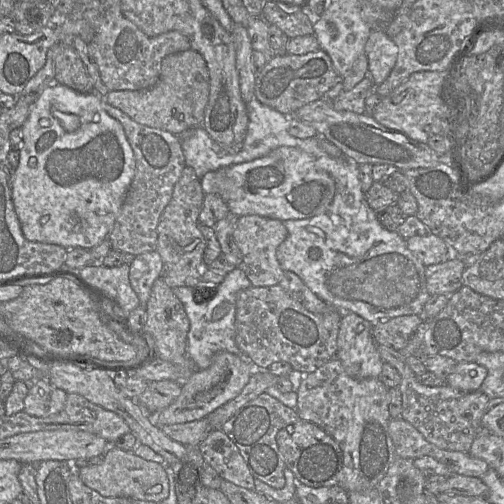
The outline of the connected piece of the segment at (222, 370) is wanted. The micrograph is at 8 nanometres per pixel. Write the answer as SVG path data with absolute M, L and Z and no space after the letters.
M219 351L213 356L208 368L196 370L182 382L181 393L175 401L160 412L152 412L150 418L158 427L203 419L235 398L248 383L255 368L258 367L252 361L246 362L235 354Z

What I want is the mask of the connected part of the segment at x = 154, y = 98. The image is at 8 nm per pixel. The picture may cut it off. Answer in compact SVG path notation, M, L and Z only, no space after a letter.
M189 49L163 58L160 78L153 87L143 90L109 91L105 99L137 123L178 135L203 127L209 91L209 72L205 59L199 52Z

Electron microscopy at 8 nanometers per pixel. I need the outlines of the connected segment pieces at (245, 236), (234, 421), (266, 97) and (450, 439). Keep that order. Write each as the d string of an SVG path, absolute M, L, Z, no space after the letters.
M258 215L240 216L236 219L234 240L242 253L241 267L252 287L268 287L278 285L283 277L276 251L286 239L288 231L282 221Z
M262 393L242 406L221 427L240 451L251 475L275 489L285 486L283 456L276 443L276 435L282 428L295 423L299 417L295 409L289 408L267 393Z
M323 50L303 55L273 56L256 74L255 96L262 104L293 116L304 105L322 99L339 80L330 57Z
M377 345L377 349L382 361L393 366L401 377L398 388L402 396L402 419L414 426L428 442L441 449L469 452L481 427L481 418L490 398L480 390L463 392L446 383L439 386L425 386L418 381L405 356L383 345Z

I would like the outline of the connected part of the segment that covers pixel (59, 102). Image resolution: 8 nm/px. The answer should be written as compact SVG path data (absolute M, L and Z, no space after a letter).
M52 83L31 105L21 127L20 159L12 182L12 201L27 240L91 250L108 238L135 176L136 161L122 124L104 110L103 97Z

